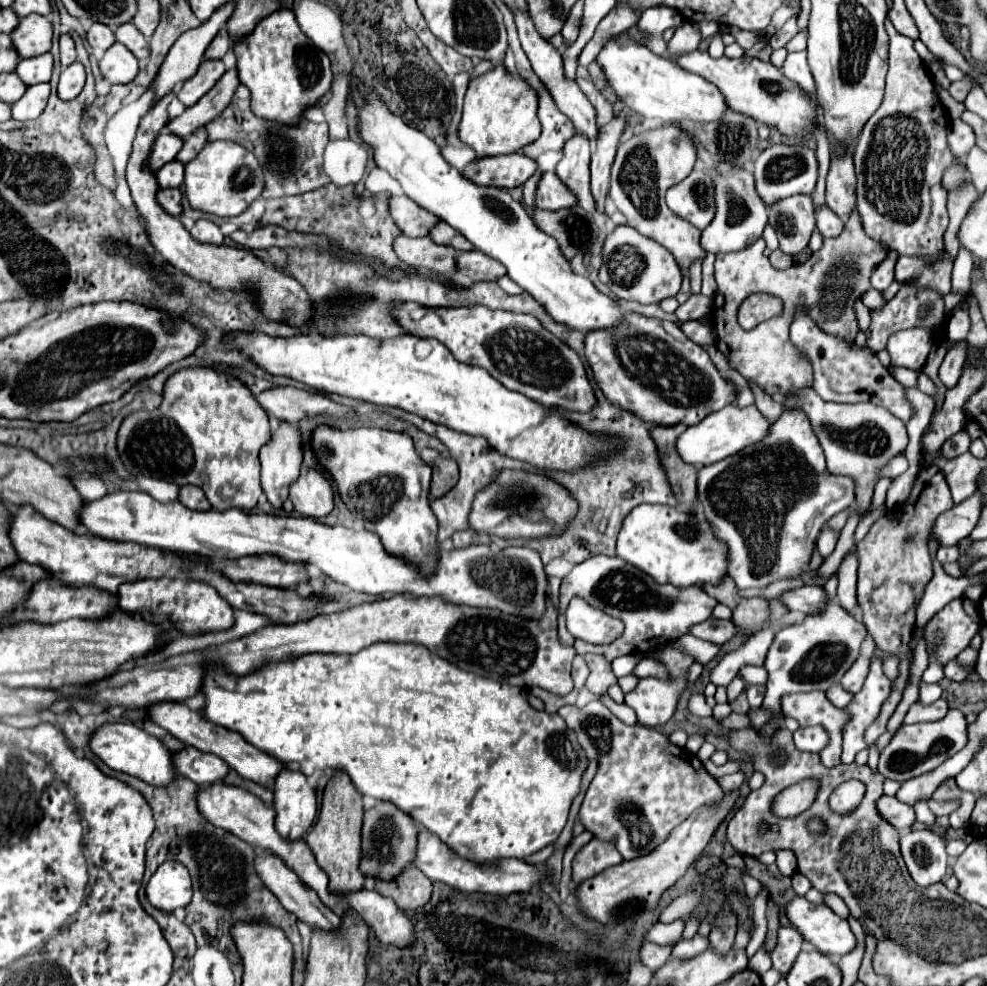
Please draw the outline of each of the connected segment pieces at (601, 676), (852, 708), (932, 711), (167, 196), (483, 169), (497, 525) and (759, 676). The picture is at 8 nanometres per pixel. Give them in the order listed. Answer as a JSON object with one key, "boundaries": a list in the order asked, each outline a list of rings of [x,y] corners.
{"boundaries":[[[[585,655],[585,661],[591,669],[587,679],[587,689],[595,695],[605,695],[607,689],[617,683],[617,677],[611,671],[611,663],[599,655]]],[[[871,657],[869,675],[865,679],[863,689],[853,695],[851,703],[845,707],[849,721],[843,725],[843,763],[853,763],[855,755],[861,749],[867,749],[867,743],[863,741],[863,733],[875,717],[879,717],[883,701],[887,701],[891,693],[893,681],[883,673],[883,659]]],[[[939,699],[931,705],[915,703],[915,705],[911,705],[903,723],[907,725],[907,723],[921,723],[921,721],[939,721],[947,715],[947,711],[949,711],[949,705],[947,705],[945,699]]],[[[161,189],[157,193],[157,199],[163,205],[163,209],[167,209],[167,213],[171,213],[173,217],[179,217],[183,213],[183,205],[181,205],[183,193],[179,189]]],[[[497,155],[471,161],[461,173],[483,187],[519,187],[537,171],[537,163],[525,155]]],[[[505,469],[487,489],[477,493],[469,521],[471,529],[479,533],[489,533],[505,539],[537,539],[563,531],[563,527],[571,521],[571,517],[575,517],[575,513],[577,501],[567,493],[567,489],[555,485],[555,481],[527,471]]],[[[745,665],[745,667],[741,669],[741,675],[745,677],[747,683],[757,683],[757,685],[763,685],[763,687],[765,687],[765,683],[767,683],[767,671],[765,671],[763,667]]]]}

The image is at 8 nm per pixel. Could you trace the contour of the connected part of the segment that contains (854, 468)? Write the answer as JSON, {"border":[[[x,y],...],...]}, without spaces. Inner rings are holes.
{"border":[[[811,387],[793,391],[793,397],[785,401],[785,407],[803,409],[811,419],[813,431],[819,437],[819,443],[825,451],[827,471],[833,475],[847,475],[855,481],[855,509],[857,513],[865,513],[873,501],[873,489],[879,481],[879,471],[893,457],[901,455],[907,447],[907,431],[905,423],[899,421],[893,413],[879,405],[871,403],[829,403],[823,401]]]}

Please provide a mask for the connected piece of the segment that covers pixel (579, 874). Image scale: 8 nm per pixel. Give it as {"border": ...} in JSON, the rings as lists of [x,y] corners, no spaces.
{"border":[[[593,837],[585,847],[579,849],[579,853],[573,859],[573,881],[581,883],[589,877],[595,877],[607,867],[619,865],[623,861],[621,853],[611,845],[611,841],[599,841]]]}

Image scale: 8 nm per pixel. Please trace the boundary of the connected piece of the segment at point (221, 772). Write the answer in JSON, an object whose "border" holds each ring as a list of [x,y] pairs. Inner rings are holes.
{"border":[[[185,747],[181,753],[173,757],[173,763],[179,775],[189,777],[201,787],[221,783],[229,773],[229,765],[225,761],[221,761],[217,755],[203,753],[195,747]]]}

